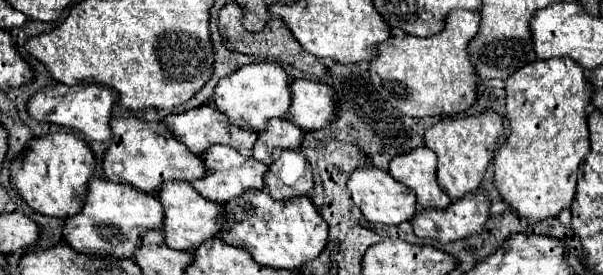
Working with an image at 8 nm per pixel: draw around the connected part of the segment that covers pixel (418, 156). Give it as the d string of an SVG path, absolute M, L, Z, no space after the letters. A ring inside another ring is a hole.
M416 147L390 161L388 173L416 193L418 205L424 209L444 209L450 197L436 183L436 155L428 147Z

